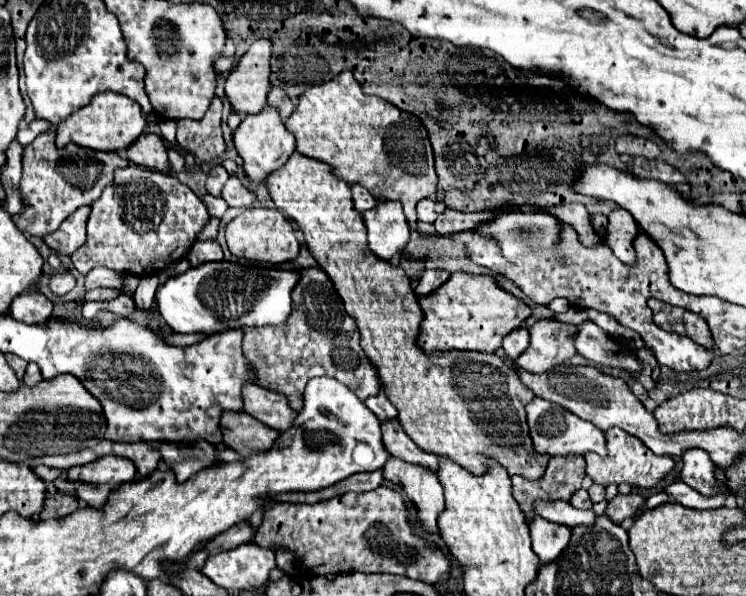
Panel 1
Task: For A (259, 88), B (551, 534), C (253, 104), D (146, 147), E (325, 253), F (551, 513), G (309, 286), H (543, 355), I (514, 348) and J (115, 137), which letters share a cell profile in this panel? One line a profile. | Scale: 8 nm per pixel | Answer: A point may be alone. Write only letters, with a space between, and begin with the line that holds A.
A C
B
D
E
F
G
H
I
J

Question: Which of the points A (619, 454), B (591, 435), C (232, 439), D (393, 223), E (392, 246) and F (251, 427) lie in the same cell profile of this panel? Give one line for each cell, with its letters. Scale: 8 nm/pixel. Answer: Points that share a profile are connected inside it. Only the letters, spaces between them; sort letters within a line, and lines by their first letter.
A
B
C F
D E

